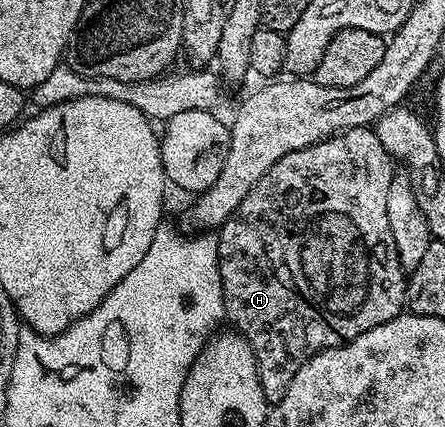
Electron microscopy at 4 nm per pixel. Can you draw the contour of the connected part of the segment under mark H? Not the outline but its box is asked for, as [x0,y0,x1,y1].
[217,127,408,406]

